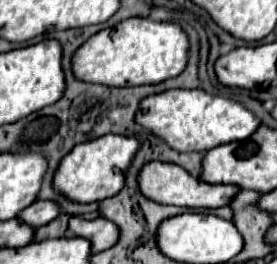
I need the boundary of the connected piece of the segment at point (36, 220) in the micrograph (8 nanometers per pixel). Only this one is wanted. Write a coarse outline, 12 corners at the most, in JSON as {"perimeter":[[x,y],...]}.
{"perimeter":[[36,200],[22,212],[38,228],[60,216],[60,206],[50,200]]}

